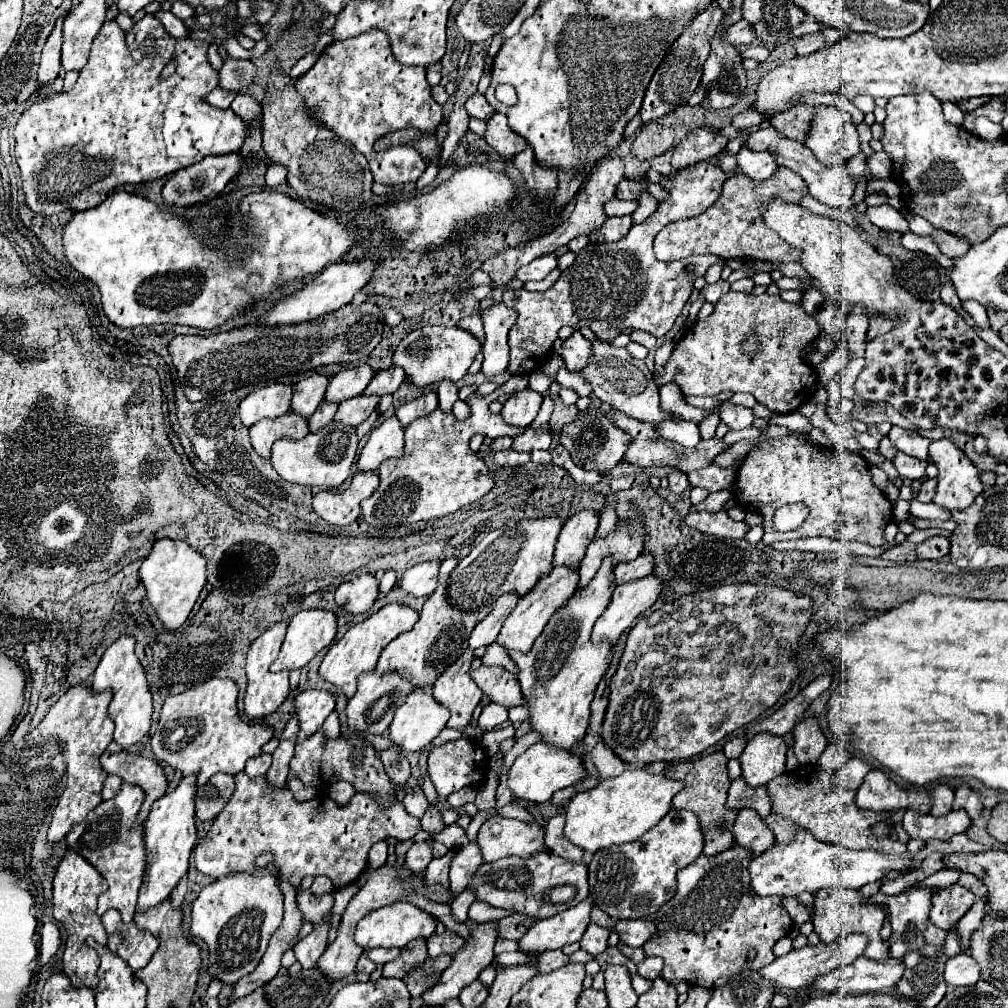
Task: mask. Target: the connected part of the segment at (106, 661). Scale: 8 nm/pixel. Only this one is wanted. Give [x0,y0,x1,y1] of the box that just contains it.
[93,635,153,749]

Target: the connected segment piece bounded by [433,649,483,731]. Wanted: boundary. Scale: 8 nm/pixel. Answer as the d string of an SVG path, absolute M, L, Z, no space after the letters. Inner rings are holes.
M467 649L441 677L437 677L433 685L433 697L441 705L445 705L451 711L451 719L447 727L463 731L471 723L473 709L481 701L481 689L475 685L475 681L469 677L473 659L473 649Z

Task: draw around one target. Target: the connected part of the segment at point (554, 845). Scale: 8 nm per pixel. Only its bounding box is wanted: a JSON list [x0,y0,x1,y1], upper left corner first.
[545,815,583,861]

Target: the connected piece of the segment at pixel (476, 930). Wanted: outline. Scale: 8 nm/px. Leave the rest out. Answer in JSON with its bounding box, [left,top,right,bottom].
[423,921,499,1005]

